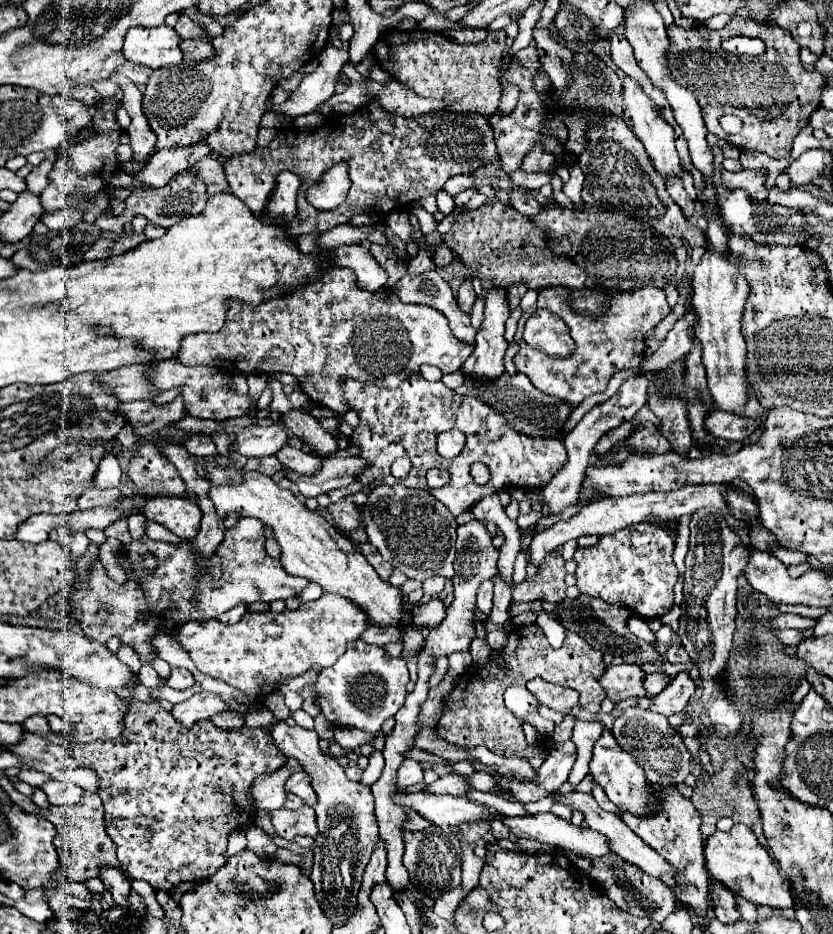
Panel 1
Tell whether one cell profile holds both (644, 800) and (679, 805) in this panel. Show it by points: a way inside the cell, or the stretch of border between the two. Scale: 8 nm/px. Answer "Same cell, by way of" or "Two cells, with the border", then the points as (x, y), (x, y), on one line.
Two cells, with the border (657, 789), (657, 797), (660, 798), (661, 802)

